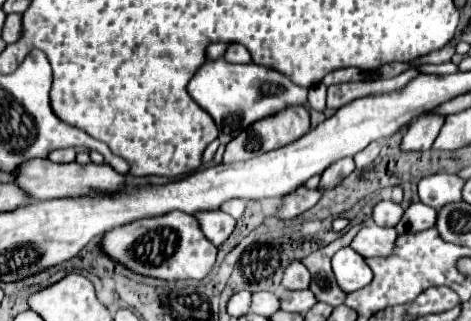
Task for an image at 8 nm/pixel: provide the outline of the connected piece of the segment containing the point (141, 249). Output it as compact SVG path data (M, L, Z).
M172 211L164 217L148 217L120 229L108 231L100 239L100 249L112 261L124 265L132 273L160 281L202 281L216 265L218 249L200 233L194 215Z

